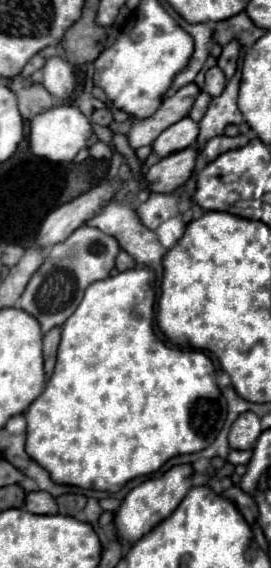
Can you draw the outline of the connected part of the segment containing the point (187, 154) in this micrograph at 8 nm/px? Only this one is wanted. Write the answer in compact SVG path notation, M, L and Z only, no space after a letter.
M190 146L190 148L184 148L180 152L174 152L174 154L162 158L146 174L146 182L148 182L150 190L160 192L160 194L176 192L176 188L184 186L190 180L192 172L196 168L198 156L200 156L200 148Z

